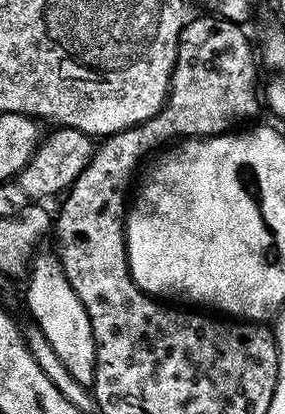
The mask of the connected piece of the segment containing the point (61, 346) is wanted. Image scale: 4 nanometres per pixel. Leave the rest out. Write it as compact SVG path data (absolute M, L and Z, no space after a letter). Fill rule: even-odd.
M34 255L27 273L29 289L25 292L25 300L29 303L29 312L35 324L46 335L47 341L66 366L68 373L83 385L92 385L95 378L95 338L91 330L91 322L87 318L87 310L83 310L83 302L71 290L67 278L61 269L61 262L56 255Z

